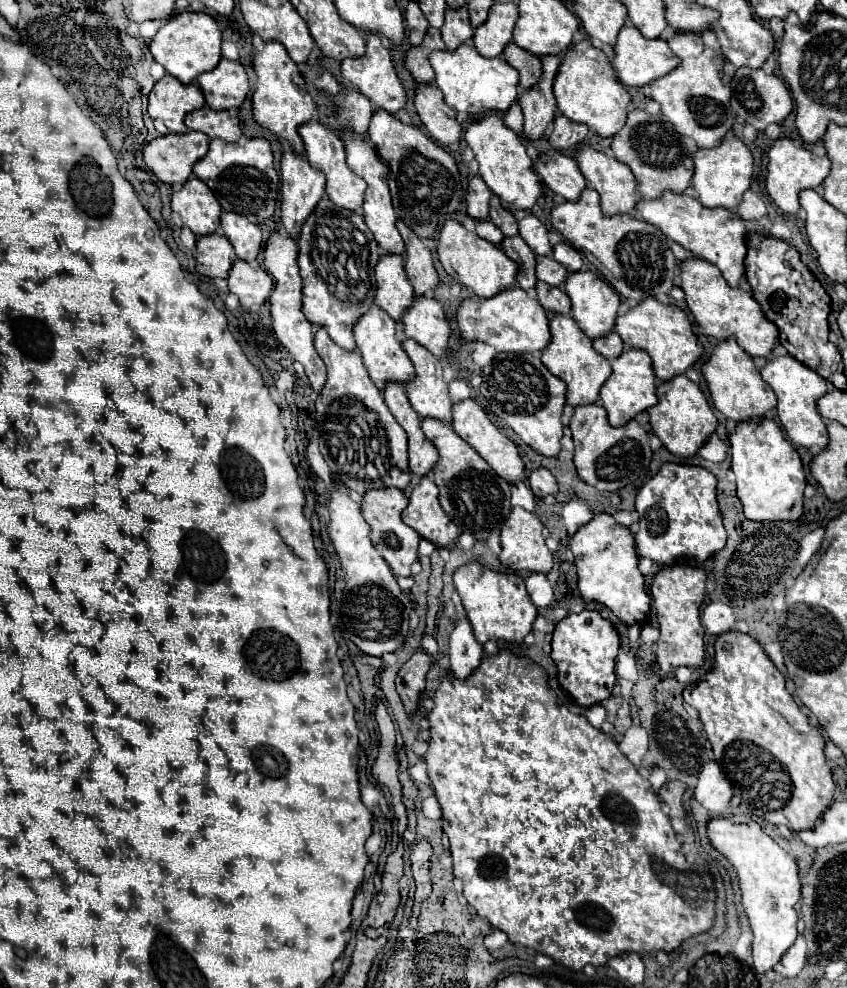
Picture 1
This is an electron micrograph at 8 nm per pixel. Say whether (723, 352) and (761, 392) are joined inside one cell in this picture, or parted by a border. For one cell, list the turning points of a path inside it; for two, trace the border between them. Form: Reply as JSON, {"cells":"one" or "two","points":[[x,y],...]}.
{"cells":"one","points":[[730,360]]}

